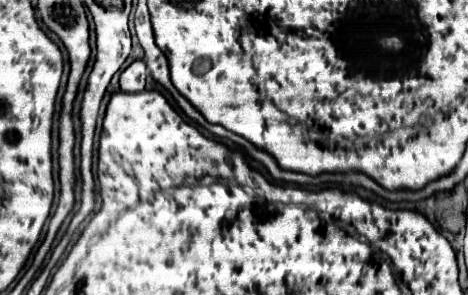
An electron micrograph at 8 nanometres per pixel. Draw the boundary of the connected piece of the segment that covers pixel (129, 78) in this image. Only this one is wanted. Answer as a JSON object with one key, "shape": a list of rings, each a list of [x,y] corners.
{"shape":[[[134,59],[120,75],[120,89],[124,91],[142,91],[146,81],[146,63],[142,59]]]}

